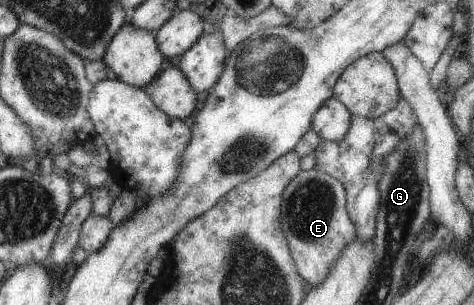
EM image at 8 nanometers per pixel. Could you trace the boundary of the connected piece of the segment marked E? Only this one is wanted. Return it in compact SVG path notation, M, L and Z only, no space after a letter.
M313 168L300 170L291 178L282 193L280 224L293 264L307 288L319 286L329 268L335 264L339 252L355 240L355 226L346 212L346 195L343 186L335 179Z

